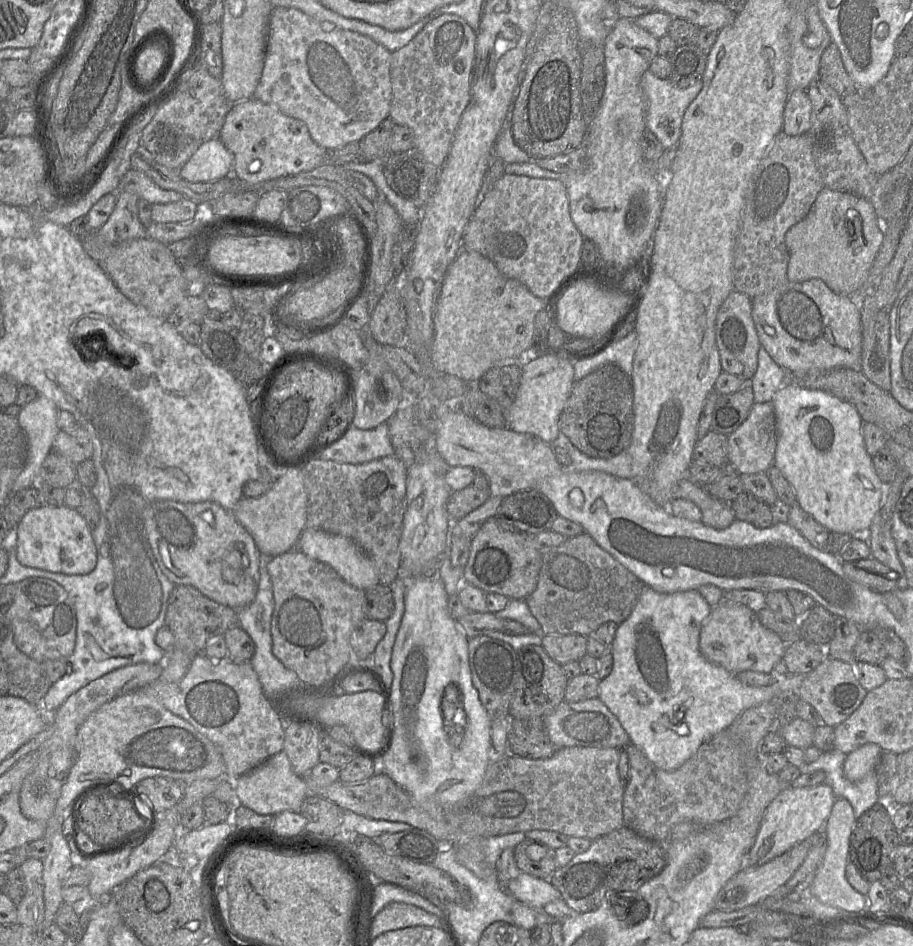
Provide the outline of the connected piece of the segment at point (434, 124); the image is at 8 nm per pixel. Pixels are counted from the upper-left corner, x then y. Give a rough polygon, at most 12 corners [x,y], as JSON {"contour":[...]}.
{"contour":[[442,14],[391,53],[389,118],[440,169],[477,32]]}

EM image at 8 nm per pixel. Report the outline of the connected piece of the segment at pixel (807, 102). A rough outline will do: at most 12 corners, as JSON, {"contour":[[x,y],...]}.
{"contour":[[807,90],[786,102],[782,131],[809,133],[812,104]]}

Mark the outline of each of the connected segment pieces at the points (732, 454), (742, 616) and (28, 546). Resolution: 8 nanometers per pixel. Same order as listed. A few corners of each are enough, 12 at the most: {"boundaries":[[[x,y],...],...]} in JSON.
{"boundaries":[[[773,401],[754,403],[728,435],[740,474],[765,472],[777,446]],[[720,602],[699,650],[738,674],[771,673],[787,644],[743,604]],[[43,504],[16,530],[23,566],[86,575],[93,531],[77,509]]]}

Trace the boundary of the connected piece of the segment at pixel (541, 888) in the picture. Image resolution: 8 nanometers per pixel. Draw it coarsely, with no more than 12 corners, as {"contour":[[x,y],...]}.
{"contour":[[520,873],[503,888],[534,909],[561,899],[548,880]]}

